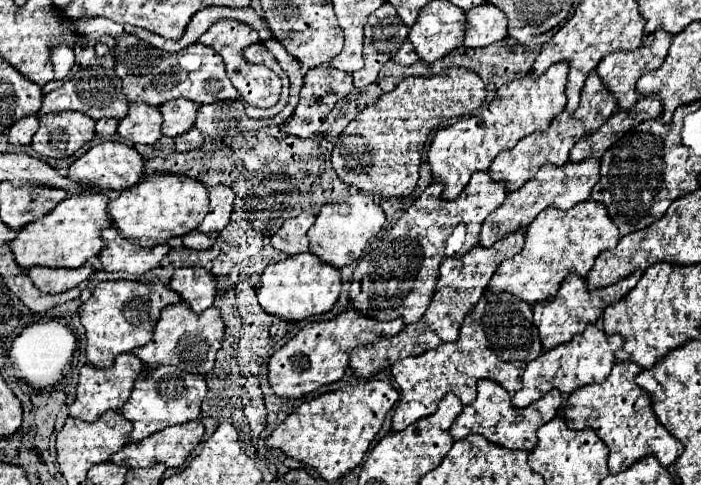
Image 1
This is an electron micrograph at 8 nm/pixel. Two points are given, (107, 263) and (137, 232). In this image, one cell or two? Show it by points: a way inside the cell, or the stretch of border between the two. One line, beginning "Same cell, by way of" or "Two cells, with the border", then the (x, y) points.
Two cells, with the border (114, 226), (119, 231), (119, 235), (127, 239), (127, 241), (132, 241), (132, 244), (140, 245), (144, 248), (167, 244)

